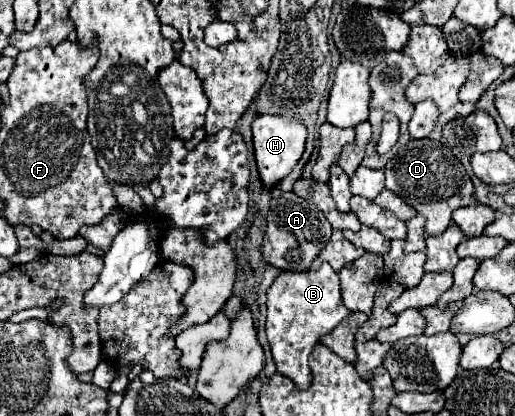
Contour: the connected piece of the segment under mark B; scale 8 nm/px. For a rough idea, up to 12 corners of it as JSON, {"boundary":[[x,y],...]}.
{"boundary":[[283,271],[267,289],[277,371],[311,385],[309,355],[351,311],[339,275]]}

